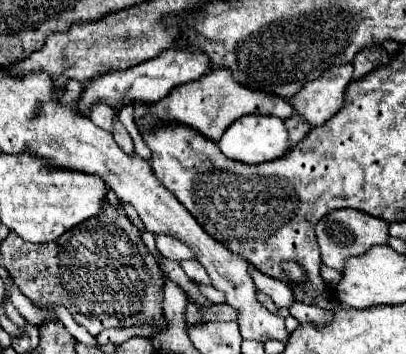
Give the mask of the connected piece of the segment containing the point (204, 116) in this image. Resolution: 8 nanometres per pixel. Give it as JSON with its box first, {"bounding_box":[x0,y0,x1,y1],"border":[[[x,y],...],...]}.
{"bounding_box":[137,67,295,141],"border":[[[221,67],[221,69],[213,69],[199,81],[191,81],[191,83],[175,87],[165,99],[151,103],[151,117],[147,121],[139,121],[137,125],[147,129],[147,125],[151,121],[175,121],[175,123],[185,123],[189,127],[195,127],[199,133],[203,133],[211,141],[219,141],[223,131],[243,115],[257,113],[257,115],[275,115],[279,119],[291,117],[295,113],[295,109],[287,101],[289,99],[283,99],[279,95],[249,89],[249,87],[237,83],[233,79],[231,71],[227,67]]]}

